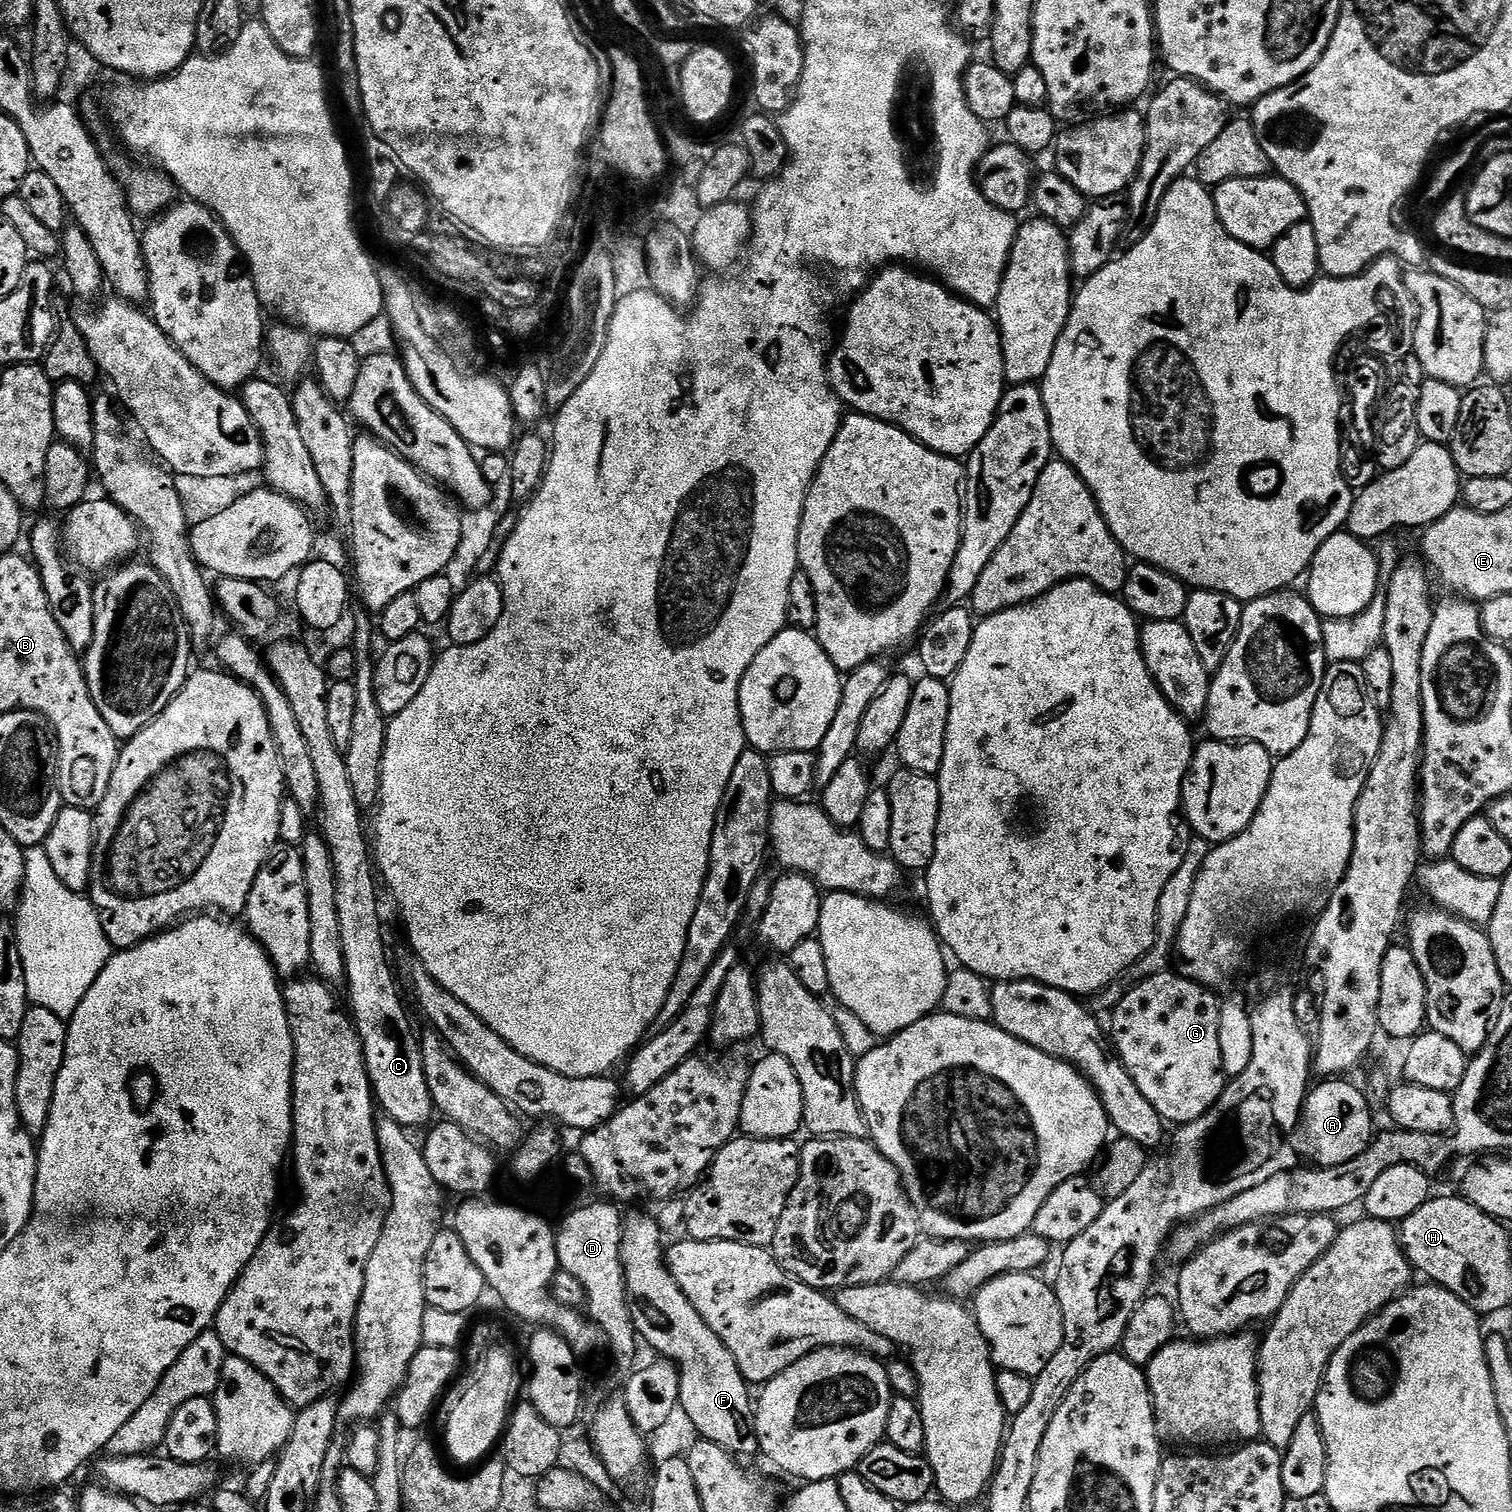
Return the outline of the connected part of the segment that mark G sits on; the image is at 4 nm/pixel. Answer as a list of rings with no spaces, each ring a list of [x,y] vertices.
[[[1172,970],[1143,977],[1139,982],[1141,984],[1117,999],[1115,1008],[1110,1012],[1112,1028],[1116,1031],[1115,1055],[1130,1078],[1134,1078],[1138,1090],[1142,1090],[1146,1102],[1150,1102],[1150,1106],[1158,1110],[1165,1122],[1172,1126],[1190,1124],[1205,1116],[1226,1091],[1220,1045],[1221,1001],[1216,1001],[1212,997],[1215,995],[1205,985],[1188,980]]]

